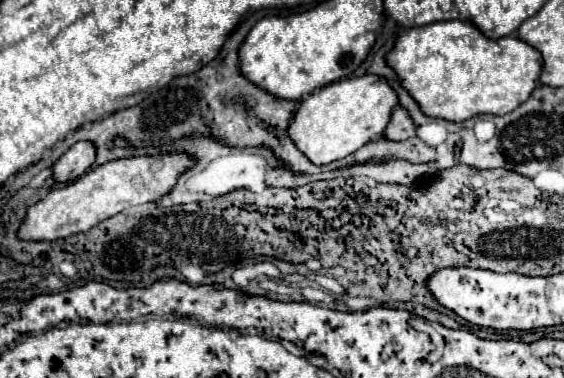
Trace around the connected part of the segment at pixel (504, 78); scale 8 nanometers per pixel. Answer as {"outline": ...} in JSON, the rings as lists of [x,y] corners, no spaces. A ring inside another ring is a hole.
{"outline":[[[438,21],[424,27],[406,29],[398,35],[384,59],[398,73],[402,87],[418,103],[424,115],[454,123],[476,115],[506,115],[514,111],[538,87],[538,77],[542,71],[542,55],[534,47],[520,41],[516,35],[492,41],[484,37],[470,21]]]}

